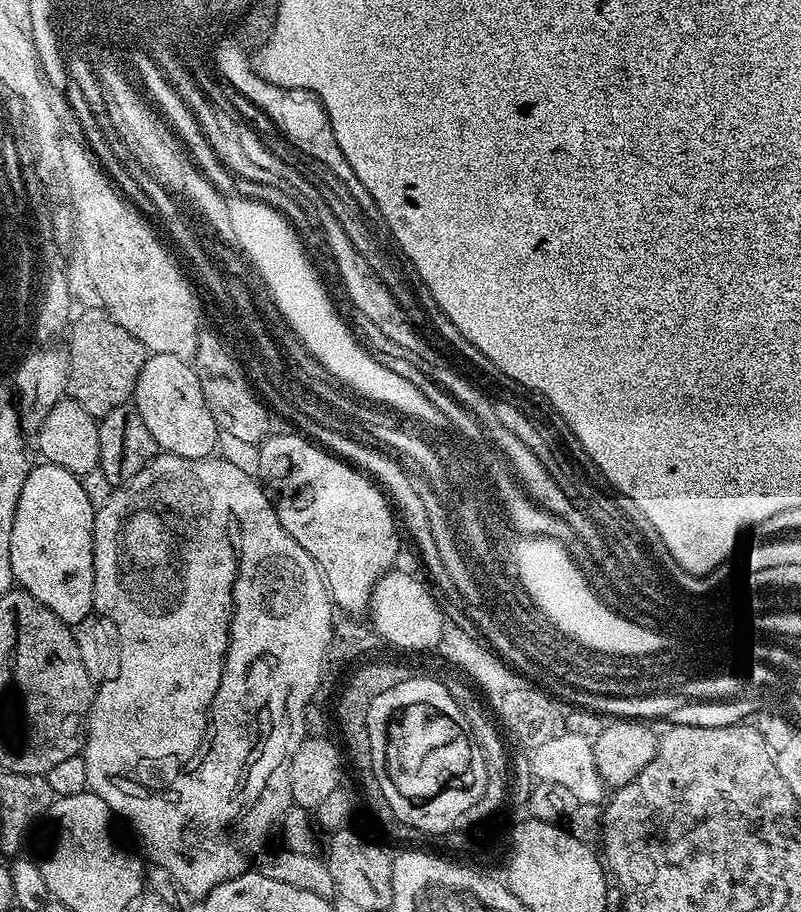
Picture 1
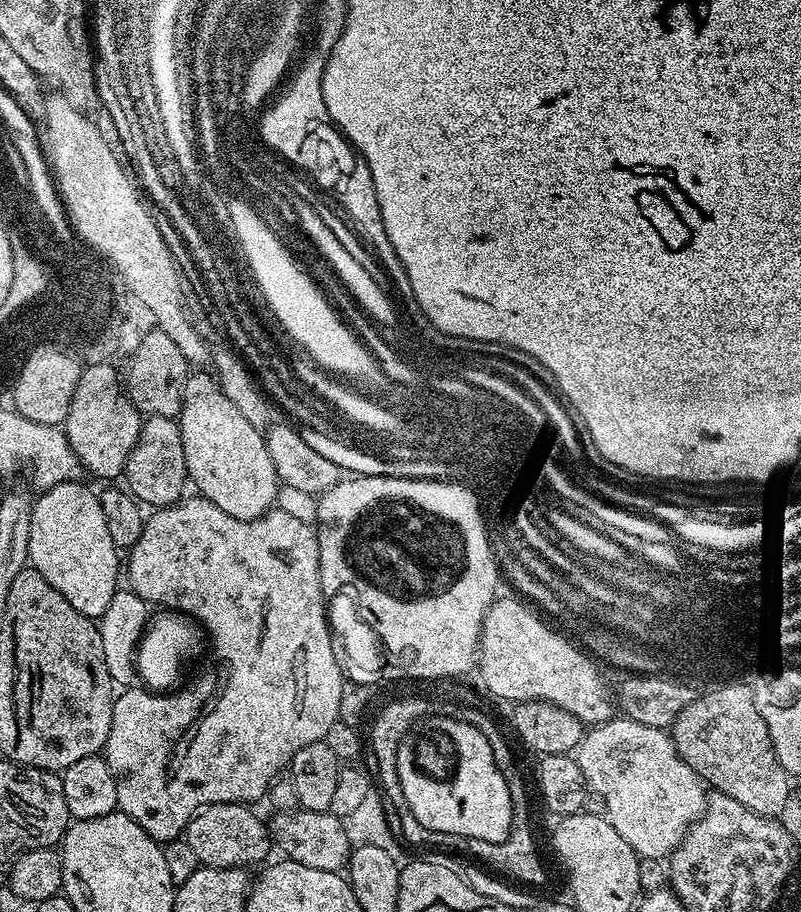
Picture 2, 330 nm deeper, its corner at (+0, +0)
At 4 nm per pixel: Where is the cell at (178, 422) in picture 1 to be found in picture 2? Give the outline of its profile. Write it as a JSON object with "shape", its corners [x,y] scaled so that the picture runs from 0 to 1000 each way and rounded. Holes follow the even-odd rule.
{"shape":[[[255,406],[241,407],[230,421],[222,457],[235,525],[241,532],[245,530],[243,538],[255,547],[267,550],[272,559],[282,559],[282,564],[298,570],[316,570],[330,565],[346,552],[345,538],[351,538],[352,535],[345,524],[342,507],[337,507],[337,496],[330,485],[331,475],[307,463],[306,456],[297,451],[297,445],[292,445],[292,441],[287,441],[287,436],[282,436],[282,432],[275,427],[268,411],[260,409],[258,412],[250,407]]]}

